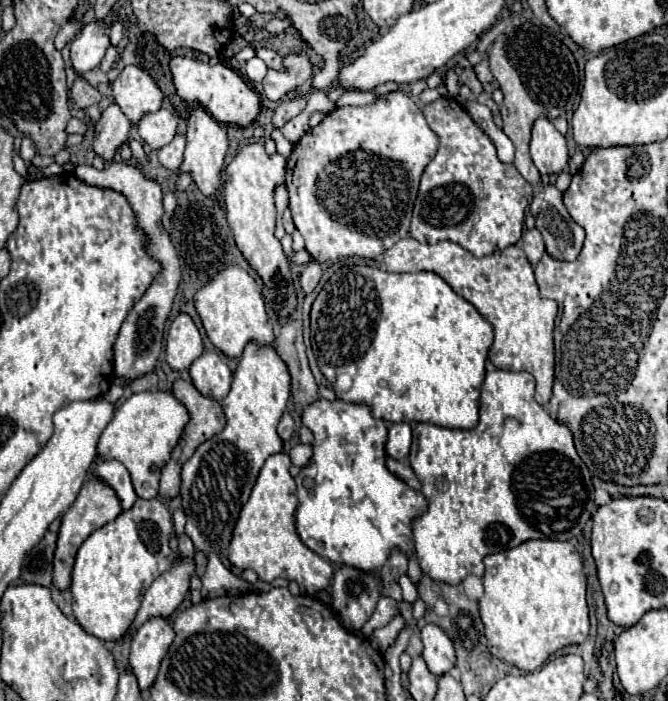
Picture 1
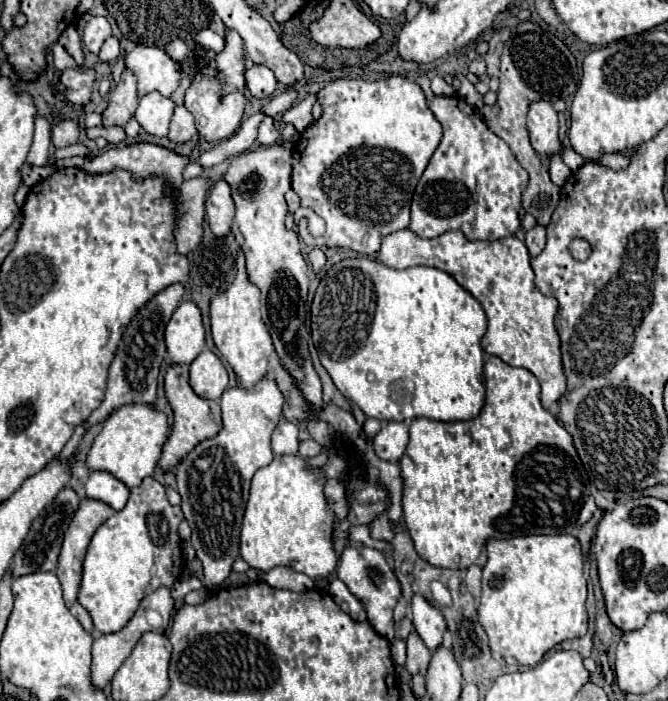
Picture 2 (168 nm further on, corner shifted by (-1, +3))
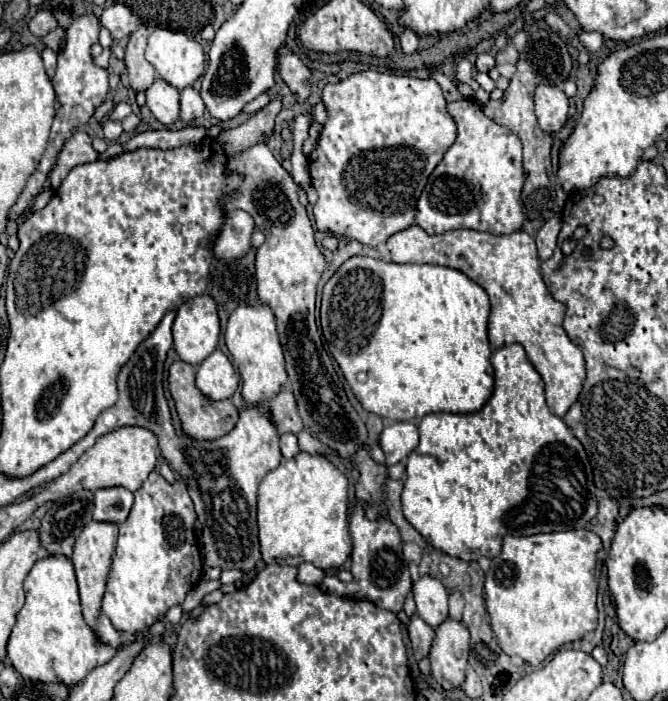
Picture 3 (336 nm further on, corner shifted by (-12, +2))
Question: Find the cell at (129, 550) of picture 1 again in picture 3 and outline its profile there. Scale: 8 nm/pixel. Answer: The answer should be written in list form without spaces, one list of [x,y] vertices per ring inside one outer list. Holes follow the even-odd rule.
[[[152,471],[142,487],[134,493],[134,507],[124,523],[120,523],[116,551],[112,555],[112,565],[106,581],[106,593],[102,599],[102,613],[112,621],[114,629],[124,635],[134,635],[144,627],[152,625],[158,615],[162,617],[172,605],[182,603],[186,593],[202,579],[202,561],[194,537],[194,505],[188,497],[186,485],[182,479],[176,485],[170,485],[158,471]]]

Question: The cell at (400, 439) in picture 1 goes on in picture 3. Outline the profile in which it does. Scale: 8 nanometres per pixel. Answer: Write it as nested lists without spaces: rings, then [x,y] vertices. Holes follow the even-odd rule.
[[[402,421],[384,427],[380,435],[380,447],[386,457],[386,467],[404,461],[418,445],[418,427],[414,423]]]

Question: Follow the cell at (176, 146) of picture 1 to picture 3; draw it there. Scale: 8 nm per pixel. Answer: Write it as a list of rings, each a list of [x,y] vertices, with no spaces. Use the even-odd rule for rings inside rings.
[[[192,87],[180,91],[180,119],[186,123],[192,123],[194,119],[200,119],[204,115],[206,107],[200,97],[200,93]]]

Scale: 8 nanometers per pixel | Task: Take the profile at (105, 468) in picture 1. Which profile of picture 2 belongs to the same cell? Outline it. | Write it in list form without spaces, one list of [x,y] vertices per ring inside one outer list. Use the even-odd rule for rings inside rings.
[[[91,472],[85,484],[85,494],[91,500],[105,502],[113,510],[121,510],[129,498],[127,486],[109,472]]]

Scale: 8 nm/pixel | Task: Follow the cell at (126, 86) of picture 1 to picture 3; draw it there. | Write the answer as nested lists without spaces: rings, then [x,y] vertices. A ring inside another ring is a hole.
[[[154,29],[148,37],[146,59],[156,73],[176,89],[194,85],[204,75],[204,51],[186,33]]]

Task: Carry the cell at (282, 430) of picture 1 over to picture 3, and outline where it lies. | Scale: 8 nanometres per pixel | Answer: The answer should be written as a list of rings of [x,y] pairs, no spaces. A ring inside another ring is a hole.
[[[284,433],[284,435],[280,437],[280,451],[282,451],[282,457],[284,457],[284,459],[296,457],[296,453],[300,453],[298,437],[292,435],[292,433]]]

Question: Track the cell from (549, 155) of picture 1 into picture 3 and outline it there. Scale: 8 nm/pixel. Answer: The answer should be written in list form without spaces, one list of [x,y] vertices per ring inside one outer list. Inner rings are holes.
[[[540,85],[534,95],[536,117],[542,131],[556,135],[568,119],[568,97],[552,85]]]

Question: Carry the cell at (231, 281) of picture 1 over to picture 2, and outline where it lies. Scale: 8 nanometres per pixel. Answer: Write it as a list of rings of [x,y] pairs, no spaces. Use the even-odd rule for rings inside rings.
[[[245,270],[237,272],[237,282],[231,284],[227,292],[221,292],[211,300],[211,332],[215,346],[231,364],[241,388],[251,388],[269,372],[269,356],[273,354],[273,344],[269,330],[261,320],[259,290],[249,284]]]

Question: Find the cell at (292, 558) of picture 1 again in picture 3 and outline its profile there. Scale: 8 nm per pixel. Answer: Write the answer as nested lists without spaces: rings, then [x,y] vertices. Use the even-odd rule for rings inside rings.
[[[298,453],[296,457],[282,461],[280,467],[268,471],[258,489],[258,539],[264,563],[286,563],[298,565],[302,561],[312,563],[322,571],[338,569],[350,557],[352,541],[348,533],[348,479],[334,463],[320,455]]]

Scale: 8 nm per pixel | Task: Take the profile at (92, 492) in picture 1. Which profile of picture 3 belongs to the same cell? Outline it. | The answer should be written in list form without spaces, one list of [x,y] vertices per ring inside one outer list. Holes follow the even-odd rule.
[[[90,521],[84,525],[84,529],[82,529],[82,533],[74,545],[72,563],[74,563],[74,571],[76,571],[76,579],[78,579],[78,587],[80,587],[82,615],[92,629],[96,627],[96,619],[100,615],[100,603],[102,603],[102,595],[104,595],[106,577],[110,571],[110,557],[114,553],[114,545],[116,545],[116,533],[118,533],[116,523]]]

